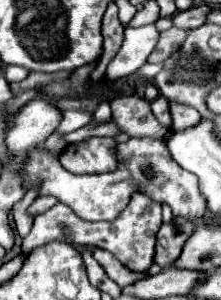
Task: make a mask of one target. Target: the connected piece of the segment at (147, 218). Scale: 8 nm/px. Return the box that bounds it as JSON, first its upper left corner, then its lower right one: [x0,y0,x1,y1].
[22,193,162,271]

